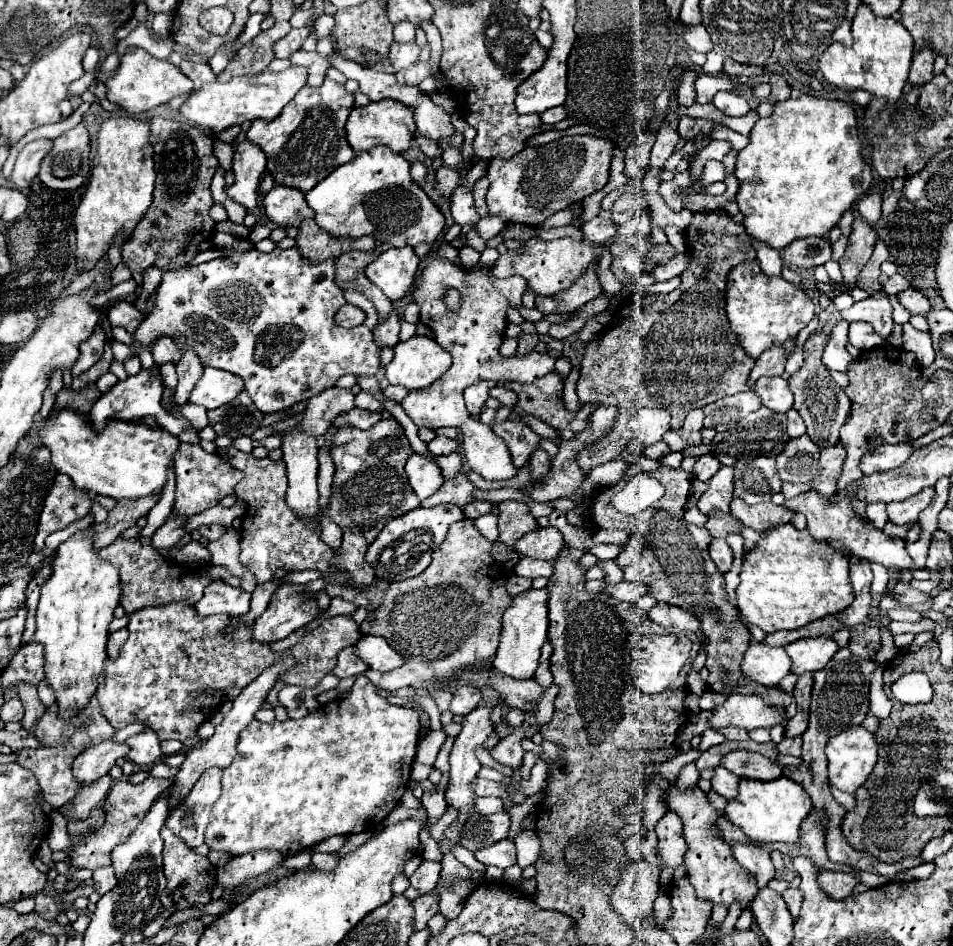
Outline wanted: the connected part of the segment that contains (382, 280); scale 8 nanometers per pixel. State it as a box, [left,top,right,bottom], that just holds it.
[366,248,420,300]

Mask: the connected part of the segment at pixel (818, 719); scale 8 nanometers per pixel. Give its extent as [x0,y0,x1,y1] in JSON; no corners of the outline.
[784,648,922,878]

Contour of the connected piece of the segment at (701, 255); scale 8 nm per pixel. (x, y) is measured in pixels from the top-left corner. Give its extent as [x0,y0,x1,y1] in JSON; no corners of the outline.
[576,210,756,474]

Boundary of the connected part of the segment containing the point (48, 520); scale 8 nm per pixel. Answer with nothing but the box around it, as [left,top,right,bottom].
[34,474,92,552]

